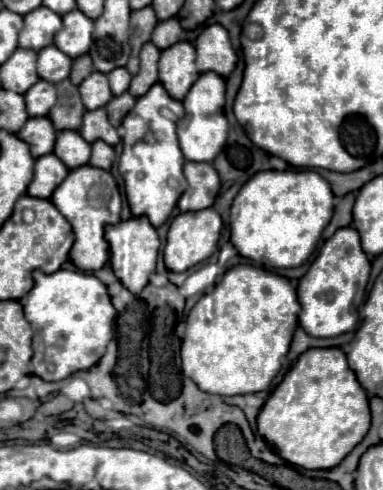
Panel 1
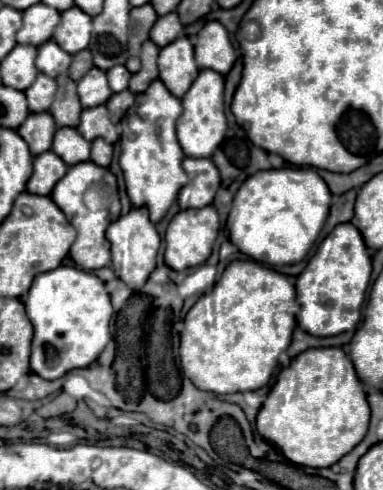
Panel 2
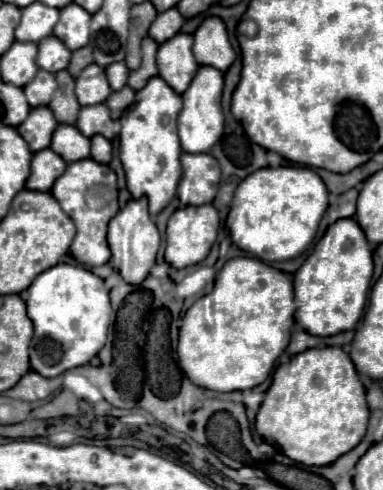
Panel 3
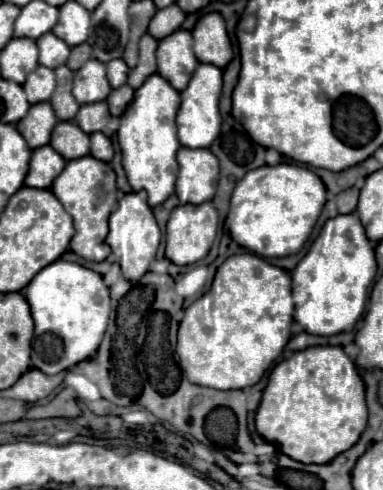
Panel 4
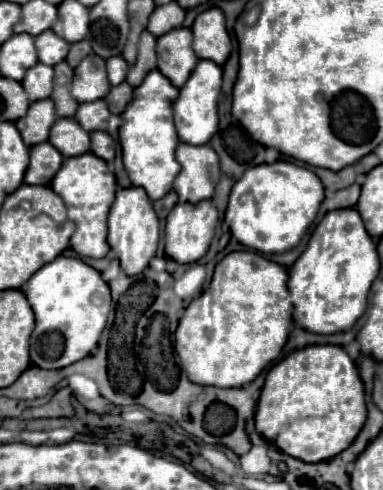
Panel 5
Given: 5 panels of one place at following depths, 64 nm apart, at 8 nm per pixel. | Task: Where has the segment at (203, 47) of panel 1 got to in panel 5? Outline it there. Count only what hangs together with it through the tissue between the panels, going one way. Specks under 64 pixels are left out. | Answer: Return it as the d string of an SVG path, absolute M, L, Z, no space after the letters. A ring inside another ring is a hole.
M210 8L198 14L192 26L192 34L194 34L192 48L200 60L212 60L220 66L228 60L232 42L226 32L224 14L220 8Z

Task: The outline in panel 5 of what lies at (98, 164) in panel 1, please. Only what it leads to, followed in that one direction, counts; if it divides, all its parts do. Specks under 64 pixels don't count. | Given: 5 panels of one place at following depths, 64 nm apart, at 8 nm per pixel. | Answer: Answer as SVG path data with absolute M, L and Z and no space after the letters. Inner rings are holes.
M92 132L90 138L92 138L90 152L100 156L106 162L112 162L114 160L114 140L110 138L110 134L106 134L106 132Z

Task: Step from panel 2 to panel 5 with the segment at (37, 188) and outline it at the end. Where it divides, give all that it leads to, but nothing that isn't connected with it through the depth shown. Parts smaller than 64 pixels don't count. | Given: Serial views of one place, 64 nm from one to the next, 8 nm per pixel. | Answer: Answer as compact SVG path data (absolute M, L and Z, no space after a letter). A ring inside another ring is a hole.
M44 142L44 144L36 144L36 148L30 148L30 166L26 170L26 184L40 184L40 186L48 186L52 182L52 178L56 176L56 172L62 166L64 156L60 156L60 152L56 152L56 148L52 148L52 144Z

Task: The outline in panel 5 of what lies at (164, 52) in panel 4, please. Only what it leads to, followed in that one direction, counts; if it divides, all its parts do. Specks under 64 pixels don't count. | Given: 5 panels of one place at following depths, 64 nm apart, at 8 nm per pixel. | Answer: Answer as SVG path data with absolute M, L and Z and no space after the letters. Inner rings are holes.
M174 28L158 38L158 70L176 86L182 88L192 74L198 58L192 52L192 32L188 28Z

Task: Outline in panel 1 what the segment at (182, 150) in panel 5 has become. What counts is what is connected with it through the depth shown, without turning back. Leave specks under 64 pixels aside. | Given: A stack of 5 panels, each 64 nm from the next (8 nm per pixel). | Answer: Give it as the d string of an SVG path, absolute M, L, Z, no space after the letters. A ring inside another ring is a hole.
M188 164L184 166L188 190L182 194L180 212L196 212L210 208L220 192L220 178L212 164Z

